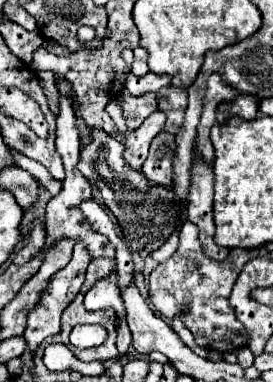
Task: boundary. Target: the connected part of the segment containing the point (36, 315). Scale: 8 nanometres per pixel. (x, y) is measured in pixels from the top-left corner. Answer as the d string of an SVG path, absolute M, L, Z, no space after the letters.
M75 244L71 262L51 278L49 286L43 290L43 298L41 298L39 306L35 306L33 312L29 312L29 320L27 320L27 328L25 328L23 338L27 340L27 348L29 348L31 354L35 354L37 346L39 346L45 338L49 338L51 334L57 334L57 332L59 332L59 328L61 328L59 316L61 316L61 312L73 302L73 298L77 296L77 292L79 292L79 288L81 288L81 284L83 284L83 280L85 280L85 270L87 270L89 262L91 262L91 258L89 258L85 246Z

